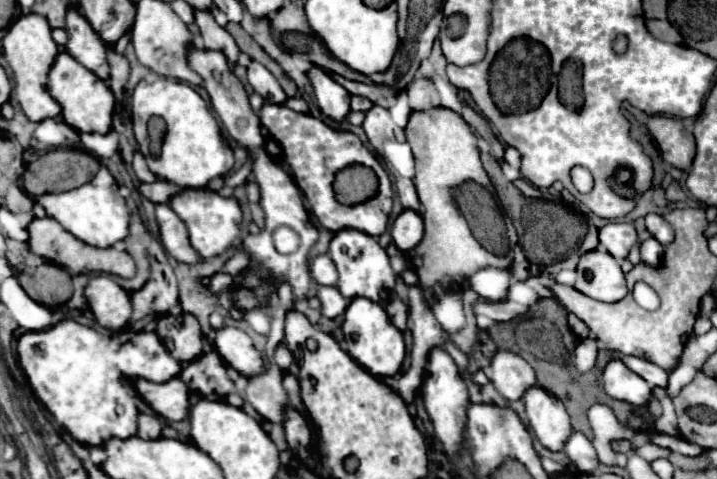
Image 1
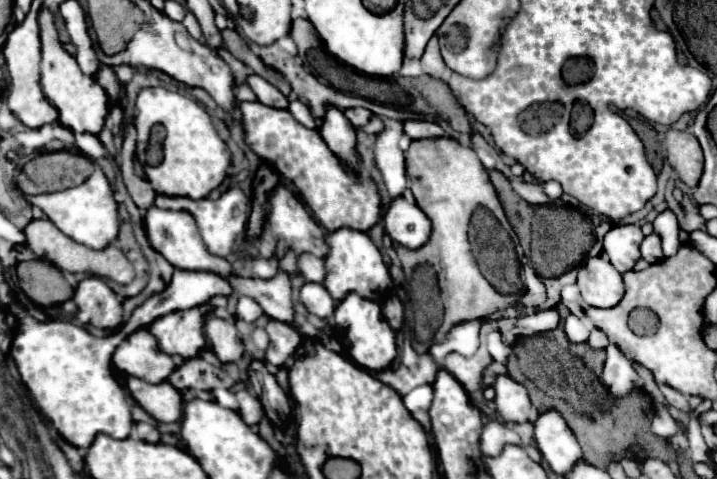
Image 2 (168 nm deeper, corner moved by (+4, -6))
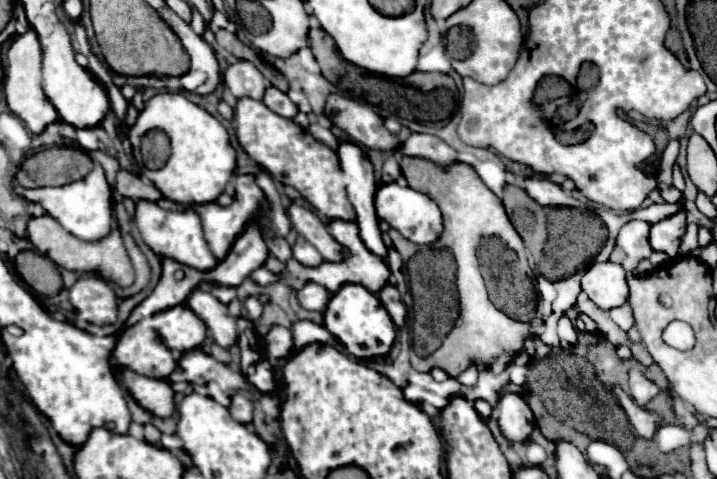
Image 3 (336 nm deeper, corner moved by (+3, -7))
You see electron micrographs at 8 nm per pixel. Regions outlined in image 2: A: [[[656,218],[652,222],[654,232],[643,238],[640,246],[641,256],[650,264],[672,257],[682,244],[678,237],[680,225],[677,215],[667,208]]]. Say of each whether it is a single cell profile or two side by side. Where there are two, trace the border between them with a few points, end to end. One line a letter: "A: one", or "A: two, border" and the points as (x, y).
A: two, border (654, 232), (660, 236), (661, 250), (664, 257)

